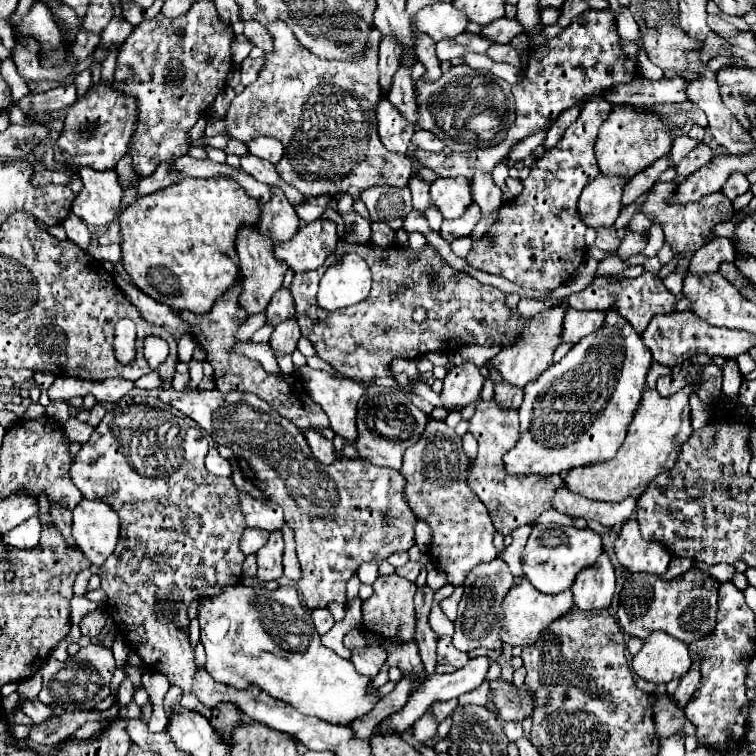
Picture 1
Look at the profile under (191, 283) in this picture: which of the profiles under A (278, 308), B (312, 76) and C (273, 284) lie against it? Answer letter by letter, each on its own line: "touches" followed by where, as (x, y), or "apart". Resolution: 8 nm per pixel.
A: apart
B: apart
C: touches (235, 247)

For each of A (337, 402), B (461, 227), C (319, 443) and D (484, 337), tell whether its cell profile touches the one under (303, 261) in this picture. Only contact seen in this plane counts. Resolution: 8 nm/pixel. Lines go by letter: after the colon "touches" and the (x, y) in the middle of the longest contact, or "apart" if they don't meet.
A: apart
B: apart
C: apart
D: touches (311, 270)

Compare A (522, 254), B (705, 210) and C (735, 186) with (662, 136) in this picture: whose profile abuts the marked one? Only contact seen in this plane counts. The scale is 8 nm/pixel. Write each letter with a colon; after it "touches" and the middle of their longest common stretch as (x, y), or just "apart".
A: touches (596, 139)
B: apart
C: apart

